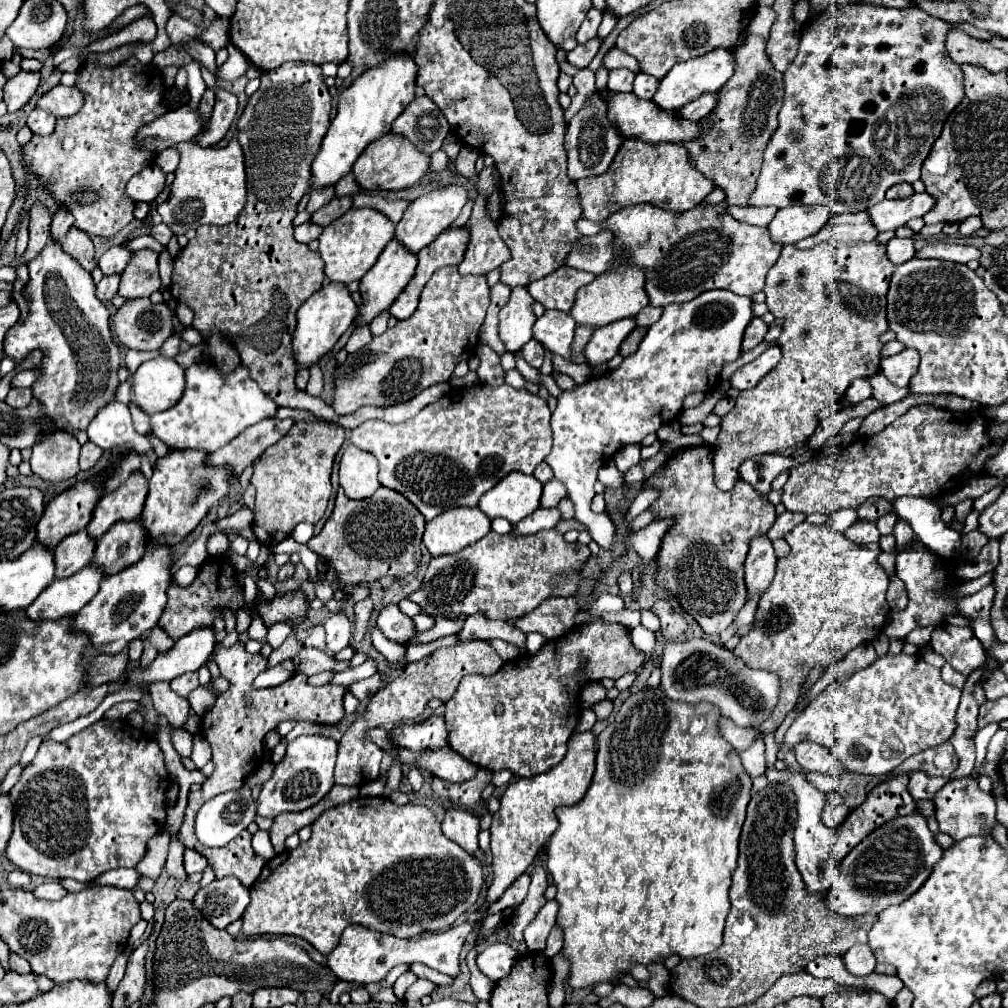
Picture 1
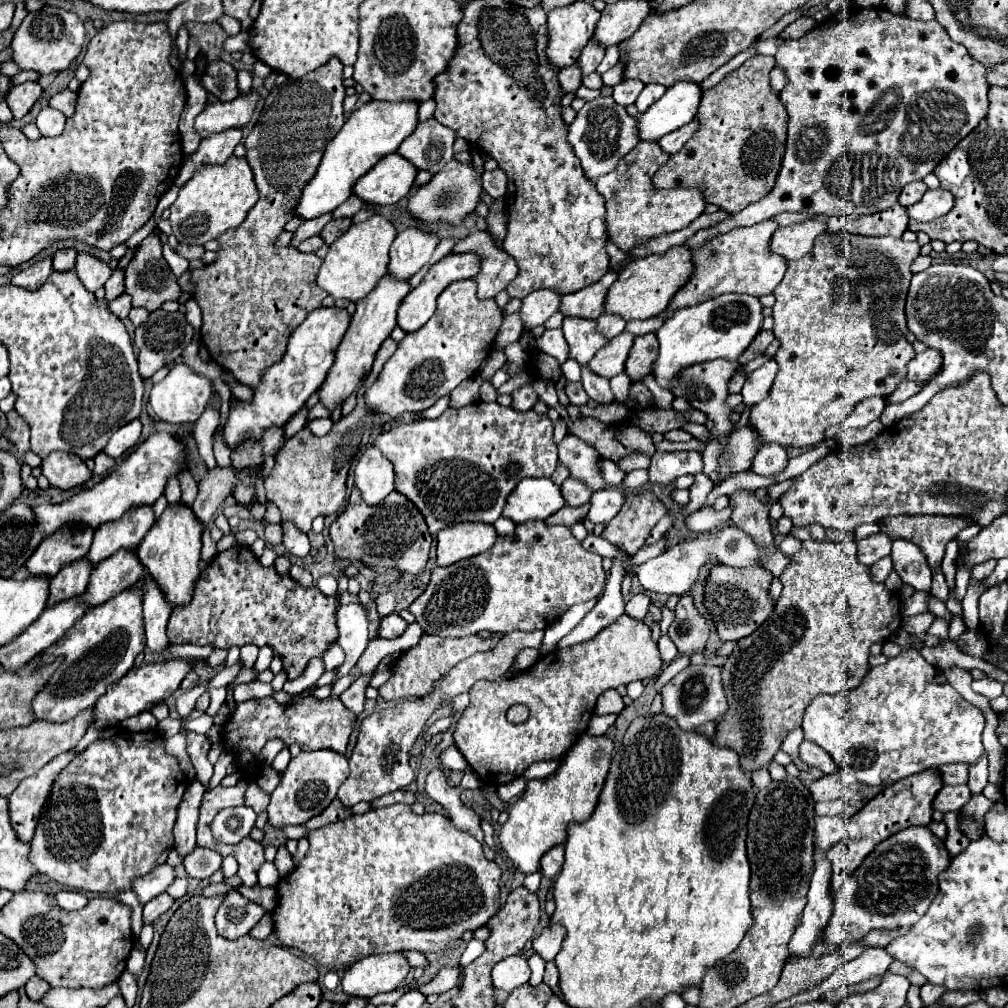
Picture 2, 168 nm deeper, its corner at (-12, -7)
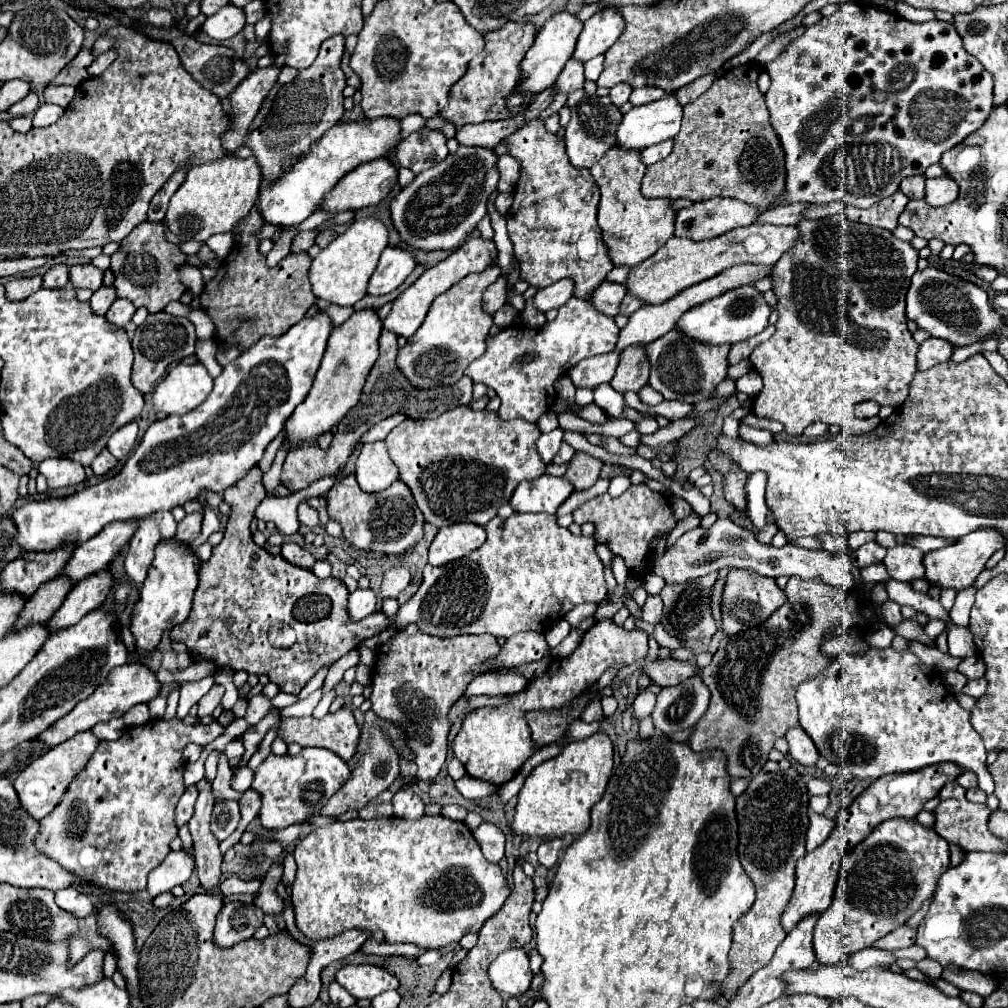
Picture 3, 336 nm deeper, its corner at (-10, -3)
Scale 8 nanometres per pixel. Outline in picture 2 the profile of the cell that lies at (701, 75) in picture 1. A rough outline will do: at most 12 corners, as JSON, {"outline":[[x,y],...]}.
{"outline":[[676,82],[638,116],[642,142],[688,124],[702,90]]}

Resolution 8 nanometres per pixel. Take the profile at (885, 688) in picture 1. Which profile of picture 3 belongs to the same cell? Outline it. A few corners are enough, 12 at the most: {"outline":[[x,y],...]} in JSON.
{"outline":[[914,654],[836,656],[800,684],[822,758],[876,780],[954,762],[982,738]]}

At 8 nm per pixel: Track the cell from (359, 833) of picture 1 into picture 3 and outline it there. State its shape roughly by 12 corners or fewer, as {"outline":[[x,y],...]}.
{"outline":[[442,814],[332,822],[294,848],[310,940],[436,950],[510,896]]}

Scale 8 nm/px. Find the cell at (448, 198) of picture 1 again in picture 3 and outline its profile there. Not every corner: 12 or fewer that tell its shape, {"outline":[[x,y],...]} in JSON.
{"outline":[[388,246],[368,294],[394,292],[416,268],[412,252]]}

